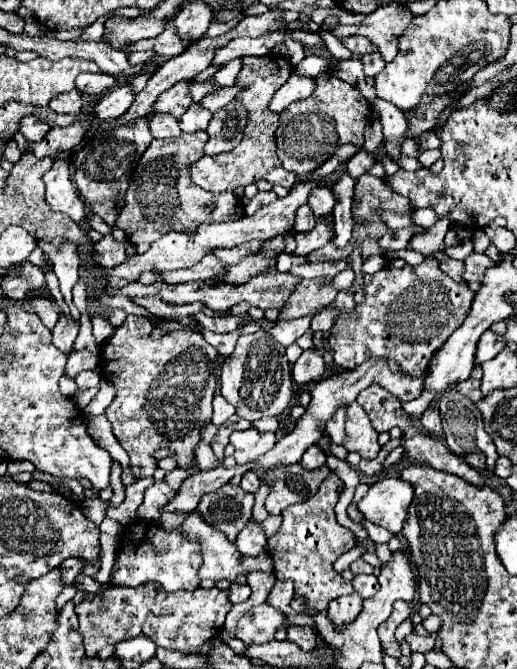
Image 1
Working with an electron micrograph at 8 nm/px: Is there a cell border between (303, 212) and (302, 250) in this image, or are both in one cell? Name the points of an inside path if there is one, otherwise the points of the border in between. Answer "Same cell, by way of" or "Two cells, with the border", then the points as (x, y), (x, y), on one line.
Two cells, with the border (297, 233), (306, 233), (310, 230), (313, 230), (317, 217)

